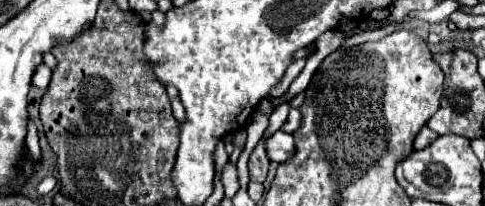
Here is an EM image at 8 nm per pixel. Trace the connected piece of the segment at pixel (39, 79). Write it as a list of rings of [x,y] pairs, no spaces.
[[[43,63],[43,65],[37,69],[37,73],[33,75],[33,85],[39,87],[39,89],[47,89],[49,81],[51,81],[51,69]]]

